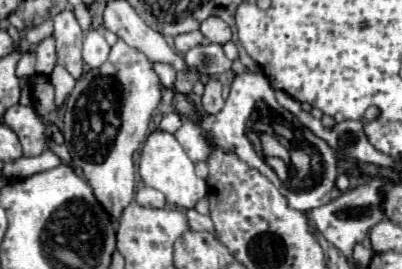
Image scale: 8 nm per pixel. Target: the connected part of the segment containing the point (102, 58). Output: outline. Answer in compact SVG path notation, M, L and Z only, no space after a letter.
M88 30L84 36L84 50L82 50L82 60L90 66L102 66L108 60L110 46L104 40L104 34L100 30Z

